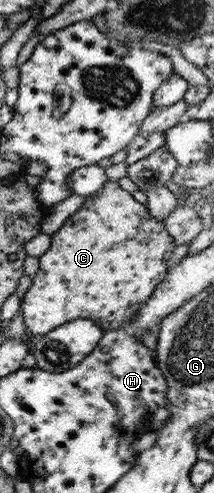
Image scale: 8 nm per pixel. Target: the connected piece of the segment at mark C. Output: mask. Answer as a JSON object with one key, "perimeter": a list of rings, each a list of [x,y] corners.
{"perimeter":[[[112,180],[106,181],[106,183],[102,185],[102,189],[98,189],[96,194],[88,196],[82,209],[74,213],[72,217],[69,217],[68,221],[65,221],[64,225],[62,225],[62,229],[60,229],[58,233],[52,235],[50,249],[48,249],[42,257],[39,257],[40,270],[34,275],[31,286],[24,294],[22,301],[20,301],[20,310],[22,310],[24,323],[28,333],[31,335],[32,339],[34,339],[38,336],[46,335],[48,332],[51,332],[52,329],[56,329],[59,325],[78,318],[92,320],[105,331],[123,329],[123,327],[128,324],[128,320],[140,312],[142,304],[148,302],[148,298],[152,296],[154,290],[156,290],[156,286],[164,280],[164,277],[169,271],[169,261],[170,257],[172,257],[172,251],[176,249],[176,246],[174,237],[172,237],[170,232],[166,230],[164,222],[154,218],[154,216],[150,214],[146,205],[138,203],[128,191],[122,189],[118,182]]]}

